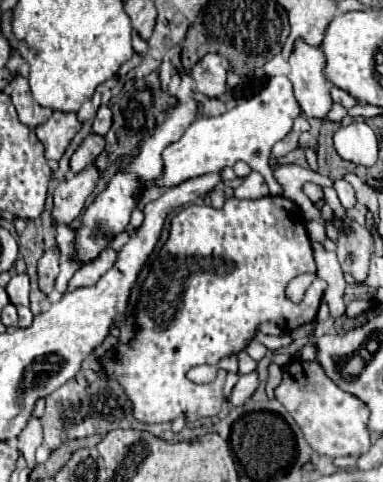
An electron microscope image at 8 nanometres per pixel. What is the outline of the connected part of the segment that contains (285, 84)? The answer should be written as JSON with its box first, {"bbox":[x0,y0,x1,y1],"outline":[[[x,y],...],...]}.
{"bbox":[155,76,301,196],"outline":[[[273,76],[257,96],[237,104],[233,110],[227,110],[225,114],[215,116],[215,118],[197,118],[185,130],[179,142],[165,148],[163,152],[165,172],[155,184],[157,186],[177,186],[201,174],[221,172],[225,166],[233,166],[235,162],[243,160],[253,170],[263,174],[271,196],[281,196],[283,188],[273,178],[273,170],[269,166],[269,152],[273,144],[277,144],[291,132],[293,122],[299,114],[301,114],[301,106],[293,94],[293,86],[289,78]]]}

